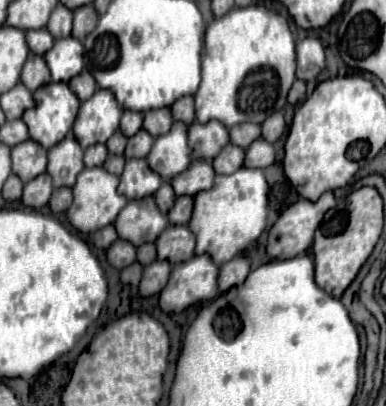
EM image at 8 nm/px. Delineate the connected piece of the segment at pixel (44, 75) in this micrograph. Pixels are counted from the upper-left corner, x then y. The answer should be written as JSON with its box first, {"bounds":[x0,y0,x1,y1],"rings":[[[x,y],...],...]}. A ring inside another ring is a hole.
{"bounds":[20,55,52,91],"rings":[[[30,55],[28,61],[26,61],[26,65],[24,65],[24,69],[22,69],[22,77],[20,79],[22,79],[22,83],[30,91],[34,91],[34,89],[50,83],[52,79],[50,79],[50,71],[46,67],[44,57],[42,55]]]}

